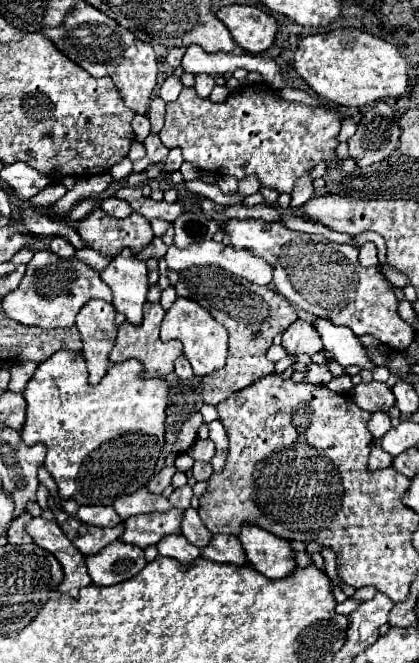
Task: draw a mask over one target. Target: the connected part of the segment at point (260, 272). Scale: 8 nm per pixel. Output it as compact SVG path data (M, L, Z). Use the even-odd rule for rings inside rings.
M215 240L193 242L193 244L189 244L183 250L171 244L167 254L165 254L165 260L167 260L169 270L173 270L173 272L183 272L183 270L193 268L193 266L211 266L213 264L213 266L219 266L219 268L223 268L223 270L239 276L239 278L247 278L253 284L261 284L261 286L271 284L271 268L269 268L269 264L261 256L255 256L253 252L247 252L247 250L231 248L231 244L225 246L223 242L215 242Z

